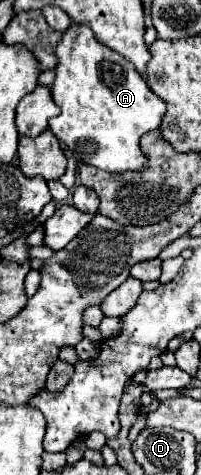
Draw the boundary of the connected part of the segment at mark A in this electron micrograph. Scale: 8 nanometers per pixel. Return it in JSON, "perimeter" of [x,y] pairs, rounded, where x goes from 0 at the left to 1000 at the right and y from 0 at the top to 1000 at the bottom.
{"perimeter":[[[353,51],[353,59],[313,72],[313,80],[303,80],[303,88],[294,88],[294,101],[284,101],[274,109],[284,109],[294,126],[284,126],[284,160],[274,160],[274,173],[264,173],[264,181],[254,181],[254,198],[264,198],[274,219],[303,227],[303,240],[244,253],[244,269],[264,274],[264,282],[274,282],[343,316],[363,316],[363,320],[393,328],[403,341],[423,341],[423,345],[443,345],[443,349],[473,349],[473,354],[493,354],[493,358],[572,362],[572,366],[582,366],[582,362],[701,362],[701,358],[741,354],[731,324],[711,324],[711,316],[701,316],[701,307],[692,307],[692,295],[701,295],[711,282],[801,269],[801,257],[811,257],[811,244],[821,244],[821,215],[811,215],[781,198],[751,194],[751,185],[731,181],[731,173],[692,160],[692,152],[672,147],[672,139],[662,139],[642,126],[622,126],[612,118],[592,118],[582,109],[562,109],[552,101],[532,101],[522,93],[483,88],[473,76],[463,76],[463,67],[453,67],[453,59],[433,59],[433,55],[413,55],[413,51]]]}

